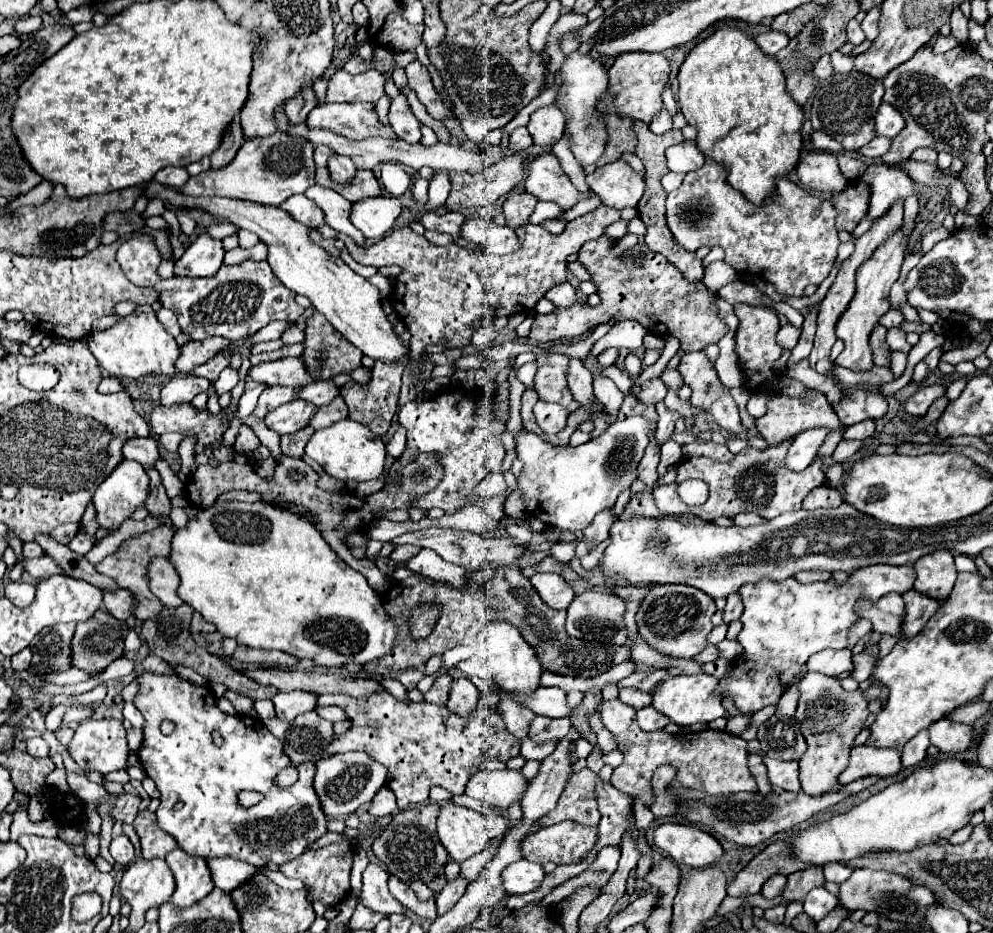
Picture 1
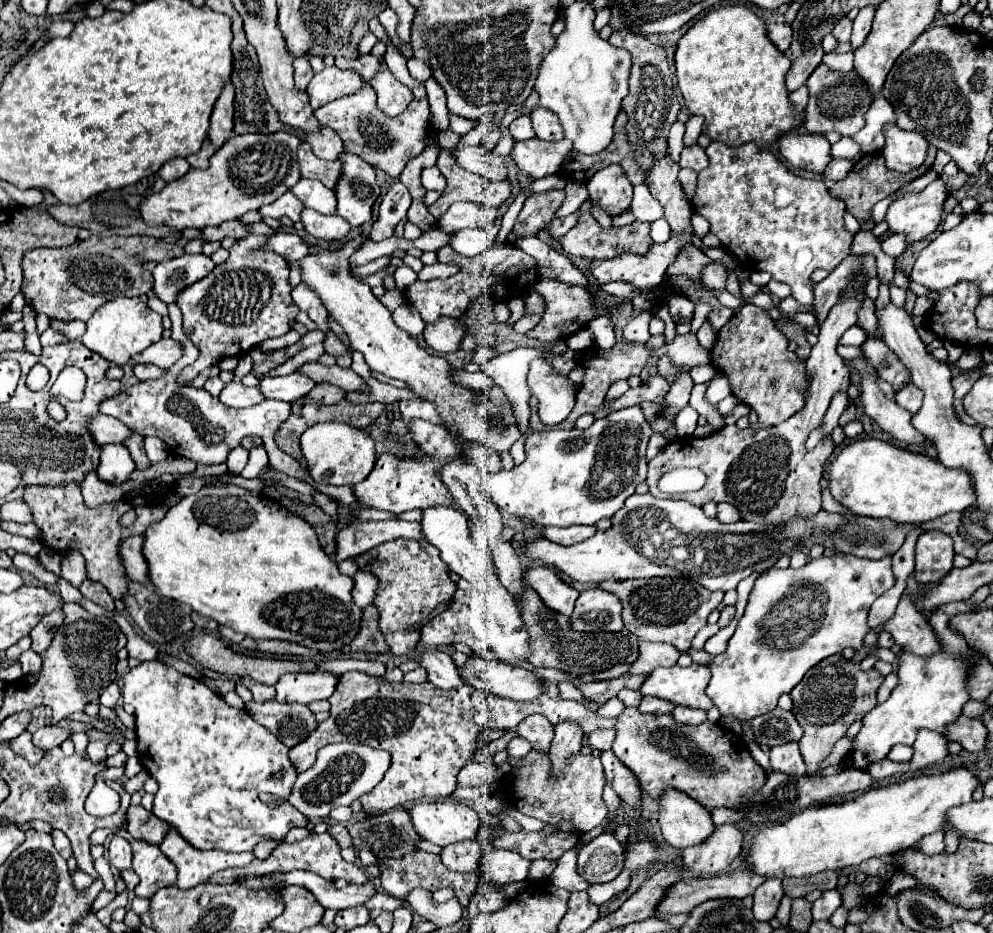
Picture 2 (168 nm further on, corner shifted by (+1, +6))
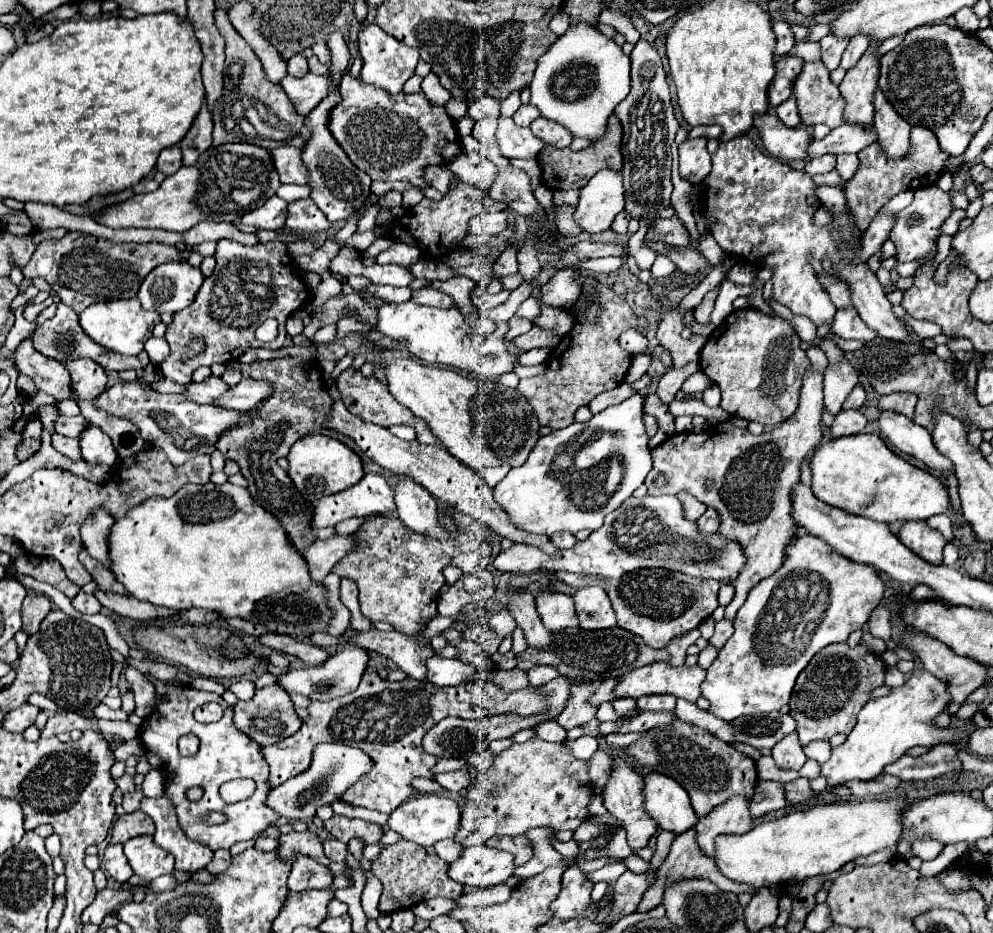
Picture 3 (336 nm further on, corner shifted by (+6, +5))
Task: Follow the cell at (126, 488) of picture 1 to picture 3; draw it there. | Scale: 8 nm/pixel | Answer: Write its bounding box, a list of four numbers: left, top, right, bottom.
[79,422,117,466]

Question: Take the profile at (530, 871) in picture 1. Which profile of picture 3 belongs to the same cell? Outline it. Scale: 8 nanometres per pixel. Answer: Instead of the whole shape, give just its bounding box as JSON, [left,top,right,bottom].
[447,846,513,888]

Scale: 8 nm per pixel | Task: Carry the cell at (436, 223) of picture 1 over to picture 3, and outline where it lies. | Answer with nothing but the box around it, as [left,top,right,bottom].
[471,212,507,234]

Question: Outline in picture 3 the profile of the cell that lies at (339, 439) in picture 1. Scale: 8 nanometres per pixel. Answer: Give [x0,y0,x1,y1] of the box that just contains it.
[287,434,363,500]

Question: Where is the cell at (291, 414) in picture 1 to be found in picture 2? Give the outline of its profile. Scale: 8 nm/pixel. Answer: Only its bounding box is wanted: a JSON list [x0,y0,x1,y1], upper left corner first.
[102,369,356,506]

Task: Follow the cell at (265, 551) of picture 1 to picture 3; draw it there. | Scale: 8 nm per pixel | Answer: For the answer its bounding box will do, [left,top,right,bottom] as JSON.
[107,482,331,640]

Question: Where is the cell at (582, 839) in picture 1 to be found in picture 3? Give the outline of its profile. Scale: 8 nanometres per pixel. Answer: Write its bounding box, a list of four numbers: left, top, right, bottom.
[487,836,533,866]

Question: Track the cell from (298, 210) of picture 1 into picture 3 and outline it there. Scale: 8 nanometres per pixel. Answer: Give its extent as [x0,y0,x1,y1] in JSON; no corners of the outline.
[239,196,287,230]

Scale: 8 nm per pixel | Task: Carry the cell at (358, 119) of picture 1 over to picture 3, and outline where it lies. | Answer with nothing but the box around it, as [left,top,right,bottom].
[331,74,461,188]

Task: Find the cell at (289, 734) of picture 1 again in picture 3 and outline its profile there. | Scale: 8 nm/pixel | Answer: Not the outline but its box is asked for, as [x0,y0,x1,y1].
[233,684,301,746]

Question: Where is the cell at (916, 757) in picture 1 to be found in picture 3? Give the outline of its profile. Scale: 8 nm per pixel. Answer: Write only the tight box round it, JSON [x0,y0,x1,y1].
[885,744,961,780]

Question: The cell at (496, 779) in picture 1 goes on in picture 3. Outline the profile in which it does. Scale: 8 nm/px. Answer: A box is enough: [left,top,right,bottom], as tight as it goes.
[435,768,471,792]

